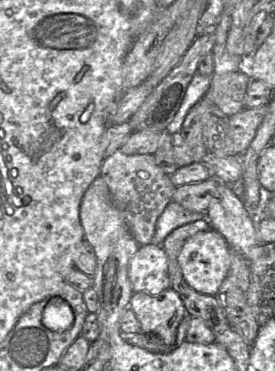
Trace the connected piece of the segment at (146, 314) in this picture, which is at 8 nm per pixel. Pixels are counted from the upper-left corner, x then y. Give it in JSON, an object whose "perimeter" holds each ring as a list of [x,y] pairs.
{"perimeter":[[[172,288],[157,295],[133,292],[129,309],[140,324],[141,332],[158,344],[175,343],[178,326],[186,316],[184,304]]]}

